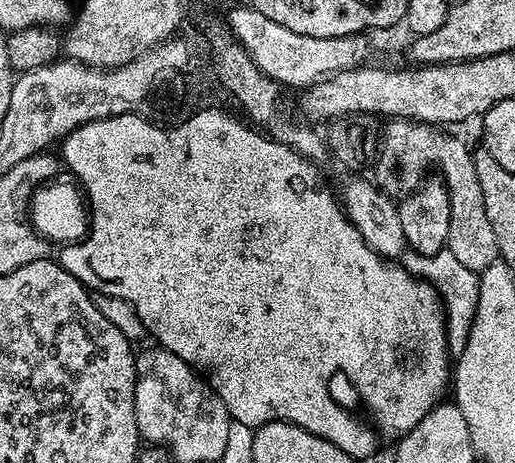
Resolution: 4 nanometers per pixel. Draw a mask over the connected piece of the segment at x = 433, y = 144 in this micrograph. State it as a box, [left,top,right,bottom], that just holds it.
[375,120,498,275]

